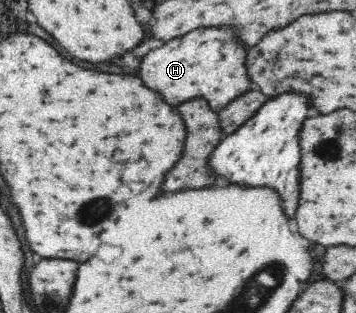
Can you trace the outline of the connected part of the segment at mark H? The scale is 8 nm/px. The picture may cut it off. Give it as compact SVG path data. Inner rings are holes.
M200 28L150 50L142 58L138 74L148 88L158 90L172 106L201 96L212 111L219 113L236 97L252 89L244 60L246 48L238 44L230 28Z

